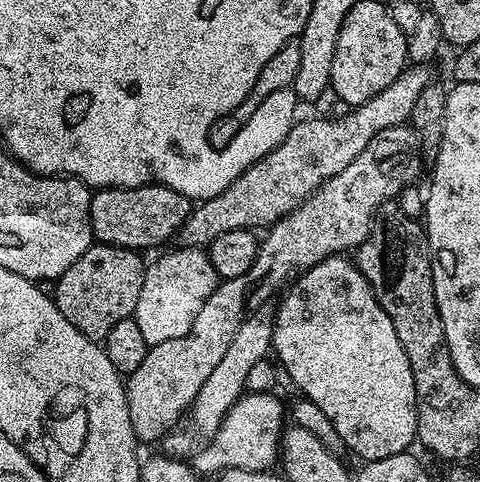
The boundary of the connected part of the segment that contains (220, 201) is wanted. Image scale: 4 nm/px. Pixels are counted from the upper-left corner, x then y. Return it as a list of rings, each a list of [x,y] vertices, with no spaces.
[[[408,66],[401,72],[399,78],[386,90],[374,94],[370,102],[355,105],[344,117],[336,119],[326,118],[326,120],[304,120],[292,125],[290,134],[270,154],[266,154],[258,162],[254,162],[241,174],[222,194],[218,194],[209,200],[201,200],[192,209],[192,213],[186,218],[186,222],[180,227],[178,240],[183,247],[194,248],[197,246],[207,246],[218,238],[218,234],[226,234],[230,230],[264,230],[269,226],[277,224],[287,212],[293,212],[303,200],[308,199],[325,180],[329,180],[334,174],[346,170],[362,150],[366,150],[370,138],[374,134],[382,134],[382,130],[390,130],[390,126],[408,124],[411,118],[411,111],[418,100],[419,94],[427,88],[430,83],[428,77],[429,69],[424,66]]]

